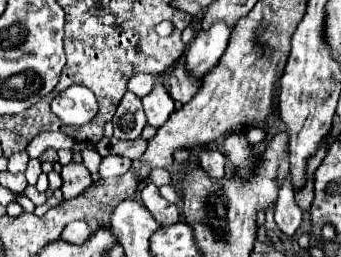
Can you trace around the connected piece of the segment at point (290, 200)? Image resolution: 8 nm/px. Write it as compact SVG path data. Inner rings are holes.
M288 178L284 180L280 194L278 194L278 202L276 202L276 212L274 212L274 220L278 224L278 228L292 238L302 222L302 210L294 200L294 192L292 186L288 186Z

